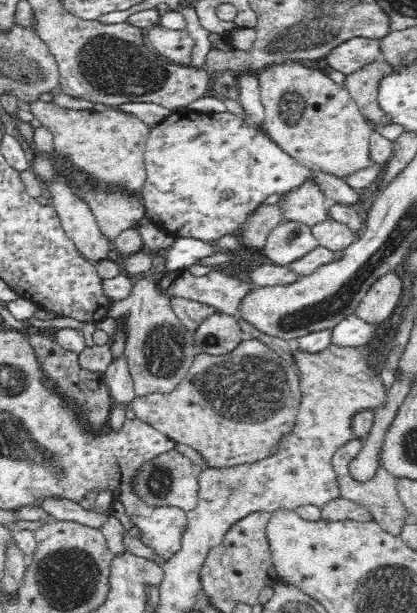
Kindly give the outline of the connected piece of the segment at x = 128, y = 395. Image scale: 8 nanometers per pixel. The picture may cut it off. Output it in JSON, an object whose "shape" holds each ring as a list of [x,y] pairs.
{"shape":[[[125,354],[117,360],[113,359],[104,376],[113,405],[124,405],[130,408],[136,395],[133,377],[131,377],[129,365],[127,365],[127,360],[125,360]]]}

